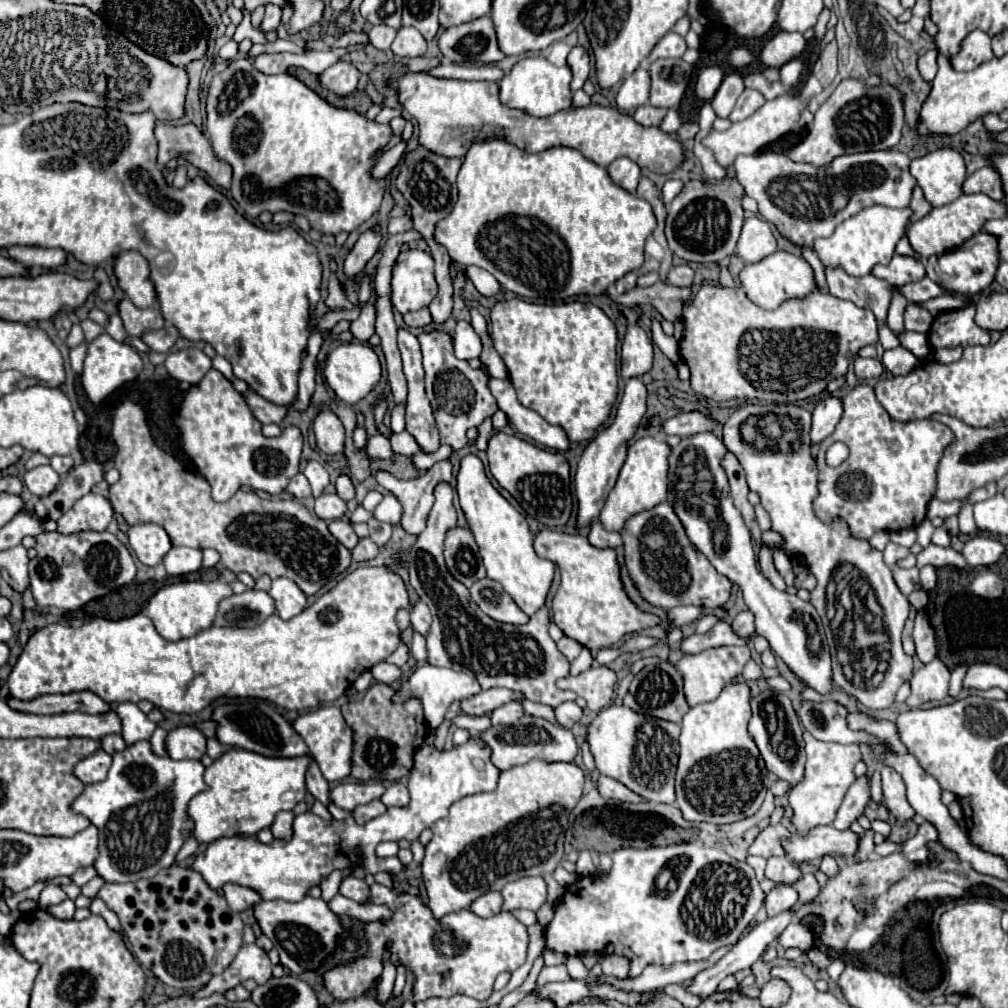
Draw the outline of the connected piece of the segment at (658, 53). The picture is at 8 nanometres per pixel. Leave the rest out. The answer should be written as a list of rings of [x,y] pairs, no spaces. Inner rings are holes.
[[[668,32],[650,52],[648,62],[654,62],[658,58],[682,58],[682,54],[686,52],[686,42],[682,36],[678,36],[676,32]]]

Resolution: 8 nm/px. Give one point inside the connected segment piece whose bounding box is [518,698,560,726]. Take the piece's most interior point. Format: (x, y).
(531, 708)

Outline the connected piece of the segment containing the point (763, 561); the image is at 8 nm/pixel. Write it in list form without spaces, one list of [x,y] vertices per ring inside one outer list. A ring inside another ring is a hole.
[[[762,546],[762,550],[758,552],[758,566],[760,566],[762,574],[772,582],[774,588],[778,588],[778,590],[784,590],[786,588],[782,576],[778,574],[778,570],[776,570],[776,566],[772,562],[772,550],[768,546]]]

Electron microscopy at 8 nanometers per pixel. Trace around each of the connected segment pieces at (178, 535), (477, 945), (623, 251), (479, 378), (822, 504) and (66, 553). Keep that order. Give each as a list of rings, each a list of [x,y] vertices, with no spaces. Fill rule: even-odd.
[[[126,400],[126,402],[122,402],[122,404],[116,408],[116,414],[114,414],[114,420],[112,420],[112,438],[114,438],[114,442],[116,442],[114,466],[116,466],[118,472],[120,472],[120,480],[118,480],[114,486],[110,486],[110,502],[112,502],[114,512],[122,514],[130,526],[154,522],[154,524],[162,526],[162,528],[168,532],[168,536],[170,536],[170,540],[172,540],[174,546],[190,546],[190,548],[202,548],[202,550],[204,550],[204,548],[214,548],[214,550],[218,550],[220,556],[222,556],[220,564],[224,564],[228,570],[232,570],[232,572],[248,572],[252,578],[258,578],[258,576],[262,576],[262,574],[268,574],[272,580],[274,580],[274,578],[280,578],[280,576],[286,576],[286,578],[294,580],[306,596],[316,594],[322,586],[326,586],[328,582],[332,582],[336,576],[340,576],[340,574],[350,566],[350,562],[352,562],[350,550],[346,550],[346,548],[330,534],[328,524],[326,524],[324,520],[320,520],[318,516],[314,516],[304,504],[300,504],[300,502],[296,502],[296,500],[264,500],[264,498],[258,498],[254,492],[242,492],[242,490],[238,490],[228,502],[222,502],[222,504],[214,502],[212,496],[210,496],[210,486],[208,486],[208,482],[206,482],[206,478],[204,478],[202,474],[186,470],[174,456],[166,454],[162,448],[158,448],[158,446],[152,442],[150,428],[148,428],[148,424],[146,424],[146,414],[144,414],[144,410],[142,410],[138,404],[132,404],[132,402]]]
[[[378,882],[370,886],[366,904],[386,904],[392,910],[392,918],[362,922],[368,952],[324,974],[324,986],[338,1002],[346,1002],[348,998],[356,1000],[370,992],[374,982],[382,976],[382,958],[388,942],[392,964],[402,964],[414,976],[412,1002],[420,1002],[430,996],[448,998],[456,994],[466,994],[484,1002],[490,998],[494,980],[500,972],[514,972],[524,964],[528,948],[526,926],[520,924],[510,912],[500,912],[492,918],[480,918],[470,910],[460,910],[436,920],[422,896],[396,892],[394,888],[382,886]]]
[[[486,140],[486,142],[474,142],[462,162],[462,168],[458,174],[458,202],[452,208],[452,214],[436,224],[436,242],[446,246],[454,262],[462,266],[474,264],[494,274],[494,278],[502,284],[504,290],[510,290],[528,300],[562,300],[562,298],[580,296],[580,294],[602,296],[608,290],[608,286],[612,286],[616,280],[620,280],[632,270],[638,270],[644,262],[644,242],[654,228],[656,228],[656,218],[652,214],[650,204],[638,196],[632,196],[624,188],[614,186],[606,168],[596,166],[594,162],[584,158],[578,150],[558,146],[558,148],[548,148],[540,154],[528,154],[504,140]]]
[[[440,328],[430,334],[420,334],[422,360],[426,370],[426,394],[434,410],[436,426],[440,432],[440,444],[448,444],[454,452],[468,444],[466,430],[478,426],[484,418],[492,416],[498,410],[494,396],[488,390],[486,374],[482,370],[472,370],[468,362],[458,360],[452,350],[452,340]]]
[[[860,384],[844,396],[844,414],[838,422],[836,430],[820,444],[820,452],[816,456],[818,466],[818,496],[814,498],[814,514],[824,524],[832,524],[832,520],[840,518],[848,524],[850,534],[868,540],[874,532],[898,532],[904,528],[916,528],[924,522],[928,502],[936,492],[936,470],[944,456],[944,450],[956,442],[956,436],[948,426],[934,420],[910,420],[896,422],[888,416],[882,404],[876,398],[876,392],[868,384]],[[832,442],[844,442],[850,448],[850,456],[838,468],[830,468],[824,462],[824,454]]]
[[[44,532],[36,536],[36,558],[30,560],[30,586],[38,606],[58,606],[62,610],[78,610],[86,602],[100,598],[136,576],[136,564],[128,548],[110,532],[58,534]]]

